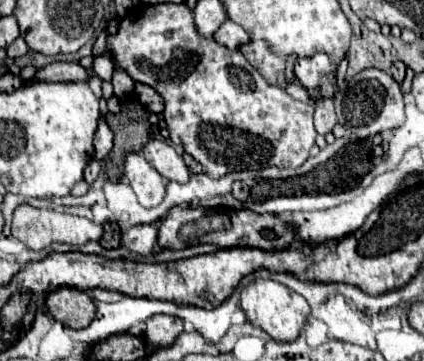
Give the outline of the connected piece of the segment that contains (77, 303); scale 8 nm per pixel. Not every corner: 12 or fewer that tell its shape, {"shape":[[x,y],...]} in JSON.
{"shape":[[55,289],[45,299],[49,315],[85,329],[95,303],[85,291]]}

